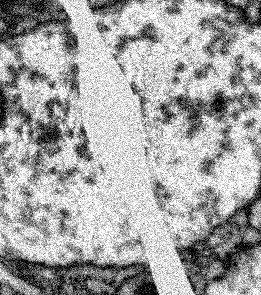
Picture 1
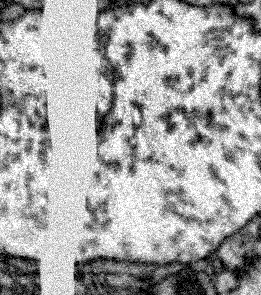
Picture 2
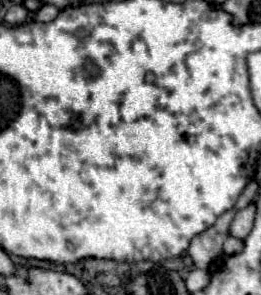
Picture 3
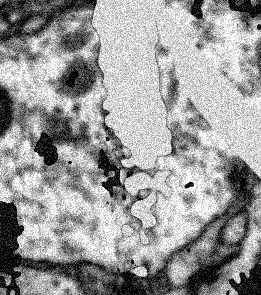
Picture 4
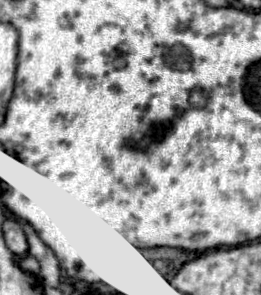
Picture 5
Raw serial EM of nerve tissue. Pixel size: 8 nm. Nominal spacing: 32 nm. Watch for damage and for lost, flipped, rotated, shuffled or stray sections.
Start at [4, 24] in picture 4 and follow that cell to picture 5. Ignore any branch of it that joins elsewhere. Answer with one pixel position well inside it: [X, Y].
[251, 1]

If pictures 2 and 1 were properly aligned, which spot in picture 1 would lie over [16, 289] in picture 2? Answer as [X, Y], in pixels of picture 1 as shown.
[33, 294]

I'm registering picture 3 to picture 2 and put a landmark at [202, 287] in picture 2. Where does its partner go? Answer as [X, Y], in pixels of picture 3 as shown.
[173, 284]

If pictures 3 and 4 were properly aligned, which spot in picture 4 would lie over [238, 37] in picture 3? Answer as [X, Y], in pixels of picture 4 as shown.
[247, 30]

